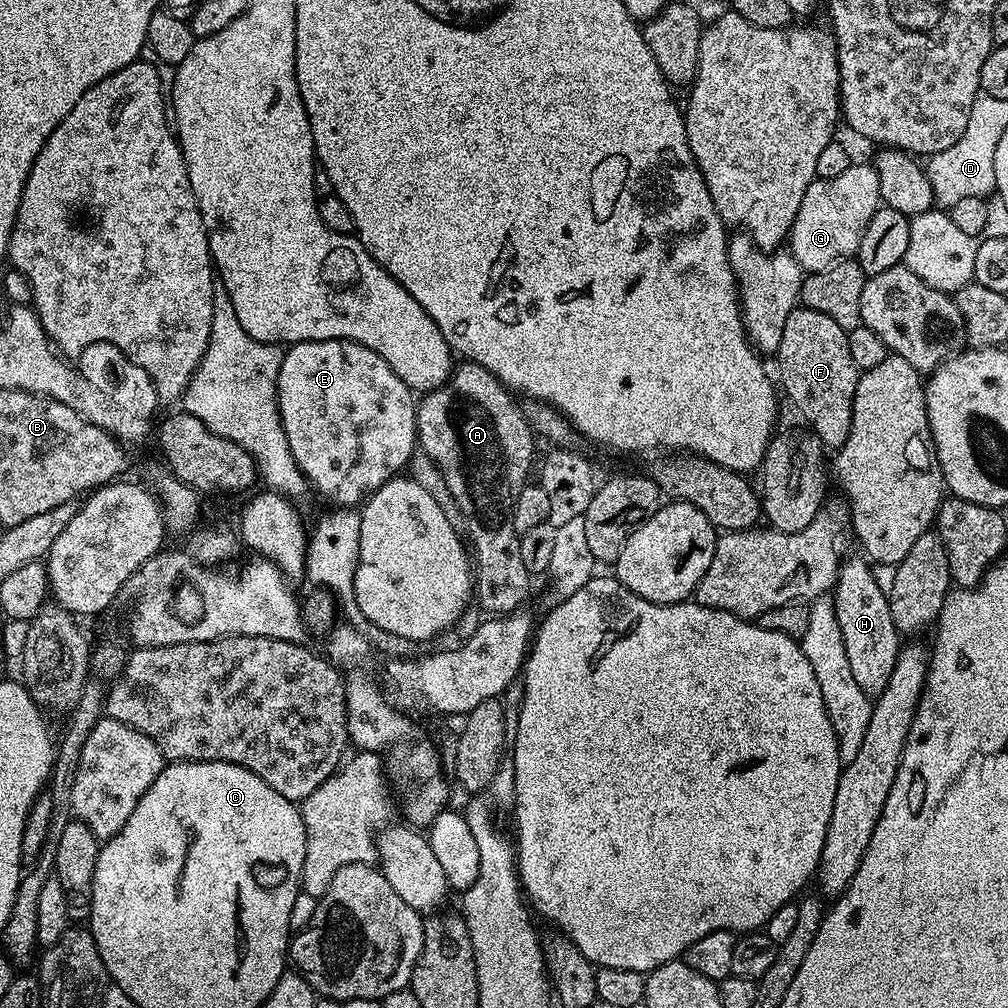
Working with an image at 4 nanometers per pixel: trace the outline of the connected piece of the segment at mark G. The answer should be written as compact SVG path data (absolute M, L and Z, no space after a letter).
M853 162L843 174L838 174L838 178L813 180L802 197L802 206L798 206L787 247L805 273L826 270L840 260L855 257L862 234L866 234L870 218L874 218L880 207L882 201L875 167L871 163Z

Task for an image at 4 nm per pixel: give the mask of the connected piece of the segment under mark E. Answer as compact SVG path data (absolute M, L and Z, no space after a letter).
M311 340L301 344L293 344L284 352L281 372L277 378L277 406L280 408L282 426L285 428L286 439L290 444L290 451L300 472L309 485L316 487L332 506L356 506L365 498L377 492L385 482L393 479L401 470L409 467L410 461L417 451L416 439L416 405L412 389L390 370L390 366L374 350L349 340Z

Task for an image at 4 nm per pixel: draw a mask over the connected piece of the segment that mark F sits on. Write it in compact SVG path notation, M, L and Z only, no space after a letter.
M797 306L786 318L776 359L783 395L785 392L825 449L840 449L850 432L854 392L860 380L845 329L821 311Z

